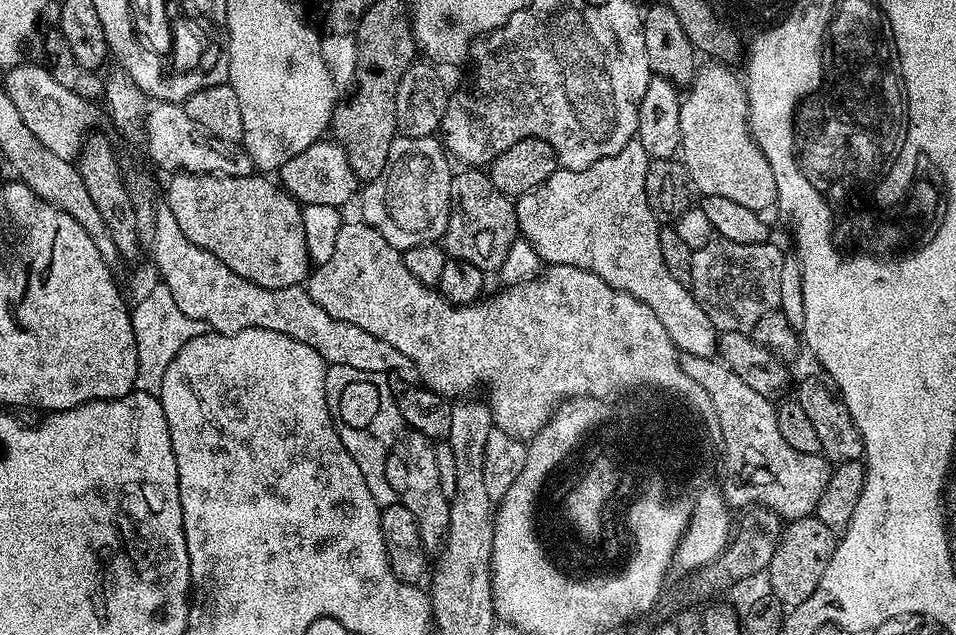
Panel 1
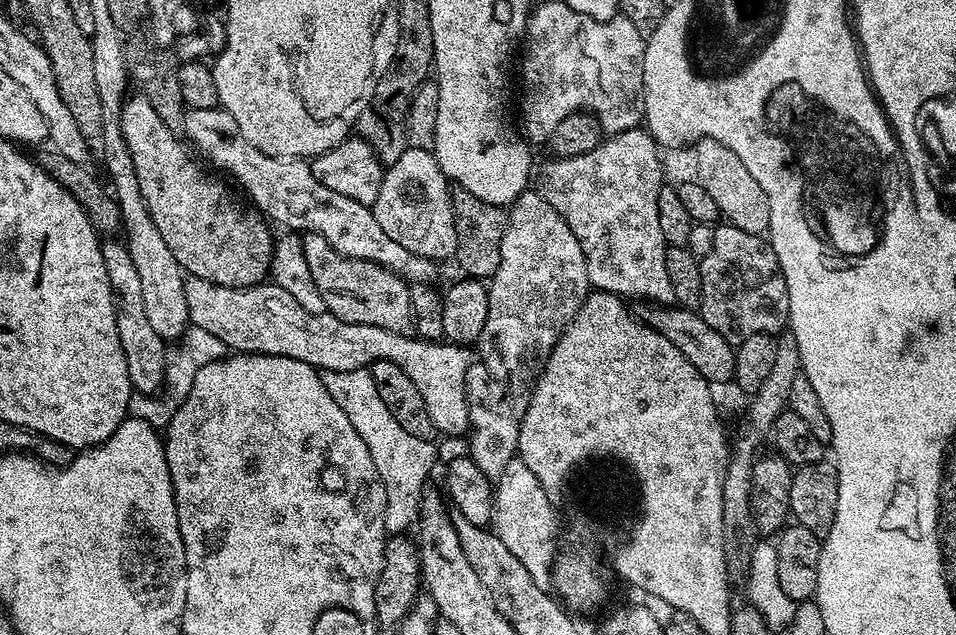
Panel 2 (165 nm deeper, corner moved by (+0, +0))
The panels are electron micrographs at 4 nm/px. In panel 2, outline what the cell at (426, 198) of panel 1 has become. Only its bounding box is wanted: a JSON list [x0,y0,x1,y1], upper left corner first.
[370,146,458,261]

